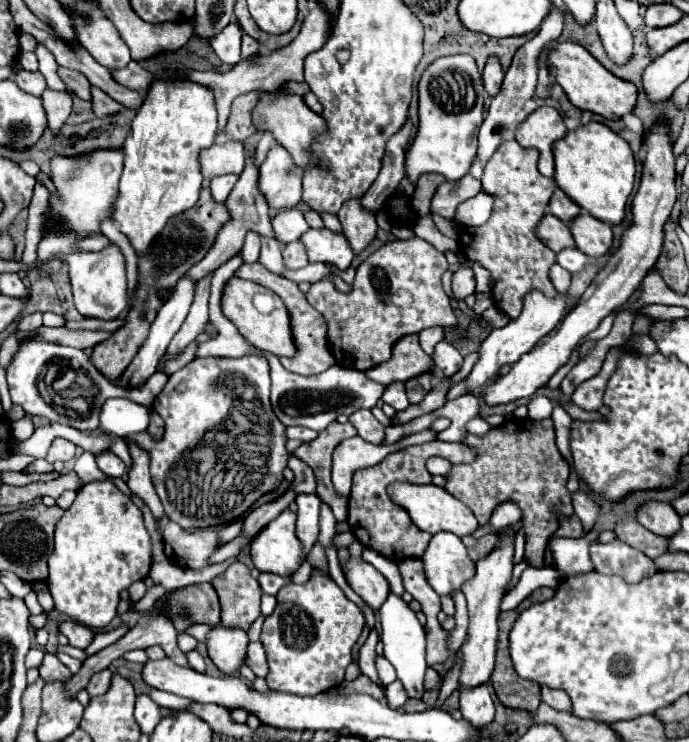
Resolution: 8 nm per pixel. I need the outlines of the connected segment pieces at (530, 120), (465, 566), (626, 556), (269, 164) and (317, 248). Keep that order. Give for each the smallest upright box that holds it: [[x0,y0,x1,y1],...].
[[516,107,568,177],[422,533,474,597],[590,539,658,583],[260,143,304,209],[302,229,354,269]]

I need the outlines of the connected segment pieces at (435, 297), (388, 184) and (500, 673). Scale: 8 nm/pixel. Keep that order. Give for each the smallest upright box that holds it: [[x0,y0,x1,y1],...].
[[306,237,456,371],[362,117,412,211],[492,587,554,711]]

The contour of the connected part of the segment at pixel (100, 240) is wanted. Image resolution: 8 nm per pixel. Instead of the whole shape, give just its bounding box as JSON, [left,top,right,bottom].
[82,235,110,251]

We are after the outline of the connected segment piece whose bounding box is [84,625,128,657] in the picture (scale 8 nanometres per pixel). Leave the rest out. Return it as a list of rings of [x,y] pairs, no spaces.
[[[120,625],[116,631],[106,631],[106,633],[94,633],[94,637],[92,637],[92,643],[84,649],[84,653],[90,657],[90,655],[94,655],[94,653],[98,653],[100,649],[104,649],[104,647],[108,647],[108,645],[112,645],[114,641],[118,641],[124,633],[128,631],[128,627],[126,625]]]

